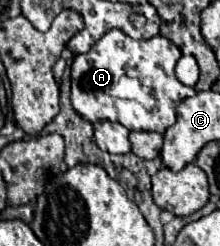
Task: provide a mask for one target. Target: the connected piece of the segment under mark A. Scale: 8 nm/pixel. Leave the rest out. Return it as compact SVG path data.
M111 29L89 49L89 53L73 59L73 109L89 123L117 121L129 131L165 133L165 129L175 123L175 107L197 93L175 77L175 63L179 57L181 51L177 45L161 35L135 41L121 29Z

